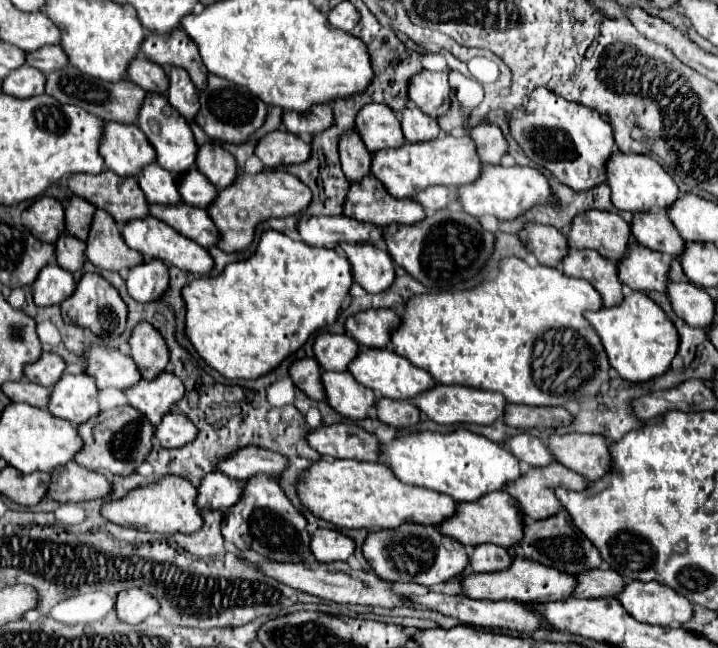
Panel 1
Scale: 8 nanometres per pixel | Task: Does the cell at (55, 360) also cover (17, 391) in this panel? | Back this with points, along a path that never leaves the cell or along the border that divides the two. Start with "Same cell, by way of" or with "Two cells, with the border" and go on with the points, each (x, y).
Two cells, with the border (24, 380), (28, 380), (34, 382), (35, 384), (44, 386), (45, 388), (52, 389)

